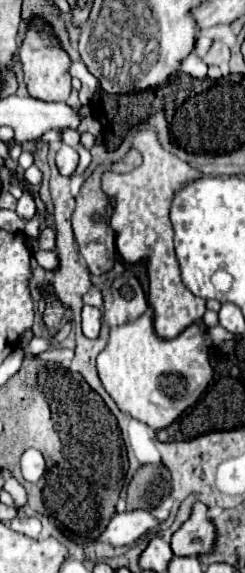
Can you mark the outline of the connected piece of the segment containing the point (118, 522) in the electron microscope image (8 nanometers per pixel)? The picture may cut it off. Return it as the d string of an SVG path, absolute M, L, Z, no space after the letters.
M126 511L116 513L106 527L102 539L108 539L112 545L132 545L138 537L158 527L160 521L150 511Z

